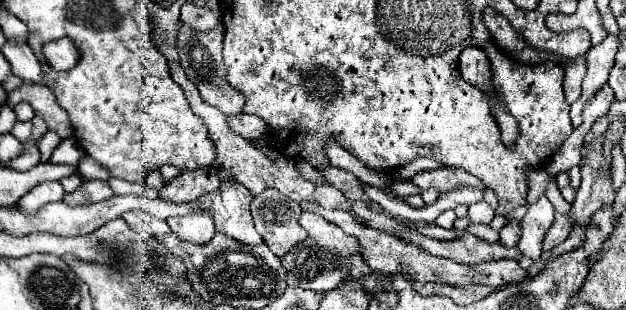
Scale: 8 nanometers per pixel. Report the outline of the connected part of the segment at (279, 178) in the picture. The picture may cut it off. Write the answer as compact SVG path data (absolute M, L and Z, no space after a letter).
M169 63L169 67L171 67L171 77L173 77L173 81L185 91L185 97L187 97L187 101L189 101L193 113L195 113L197 117L201 117L203 123L207 125L209 137L211 137L211 141L213 141L213 145L215 145L215 153L217 153L217 155L215 155L213 169L219 173L221 179L231 177L231 179L243 183L243 185L251 191L251 195L257 195L257 193L261 193L261 191L267 189L267 187L275 187L275 189L279 189L283 195L287 195L287 197L293 199L293 201L319 201L321 205L327 205L327 209L341 207L341 209L351 211L351 205L347 203L347 199L343 197L343 193L341 193L337 187L333 187L331 183L321 183L321 185L319 185L319 183L313 183L313 181L305 179L305 177L299 173L297 165L295 165L291 159L281 157L281 159L275 163L275 161L267 159L267 157L265 157L257 147L253 147L249 141L245 141L241 135L233 133L233 131L229 129L229 125L227 125L227 119L219 113L219 109L209 107L209 105L201 99L201 95L199 95L199 91L195 89L195 85L193 85L191 81L187 81L187 77L185 77L181 65L179 65L179 63Z

